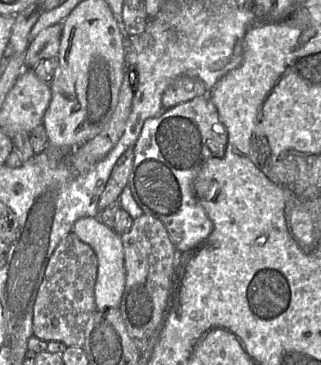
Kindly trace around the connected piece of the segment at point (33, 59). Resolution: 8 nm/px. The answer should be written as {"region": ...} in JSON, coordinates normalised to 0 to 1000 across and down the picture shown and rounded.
{"region":[[[193,66],[137,79],[103,107],[78,145],[78,189],[106,189],[137,162],[178,159],[193,99]]]}

